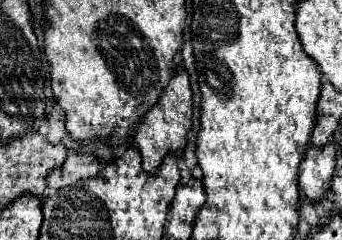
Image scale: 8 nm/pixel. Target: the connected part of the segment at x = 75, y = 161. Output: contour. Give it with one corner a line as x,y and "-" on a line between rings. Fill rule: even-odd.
69,151
65,163
57,169
53,169
47,177
47,185
51,189
59,189
65,185
73,185
79,179
95,177
101,169
99,157
95,153
83,153
83,151

